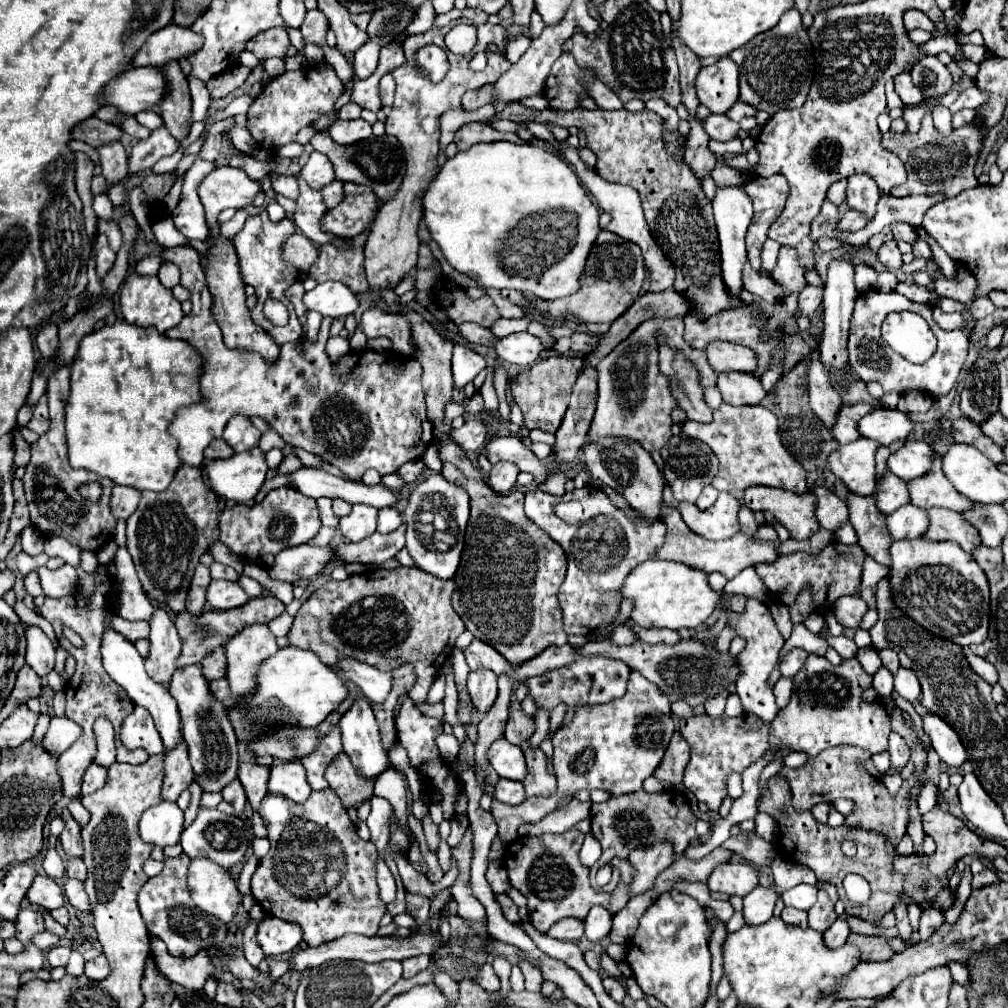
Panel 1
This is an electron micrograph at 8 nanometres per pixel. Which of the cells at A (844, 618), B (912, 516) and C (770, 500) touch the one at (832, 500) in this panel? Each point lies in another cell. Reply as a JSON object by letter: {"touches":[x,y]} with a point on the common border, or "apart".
{"A":"apart","B":"apart","C":{"touches":[814,507]}}

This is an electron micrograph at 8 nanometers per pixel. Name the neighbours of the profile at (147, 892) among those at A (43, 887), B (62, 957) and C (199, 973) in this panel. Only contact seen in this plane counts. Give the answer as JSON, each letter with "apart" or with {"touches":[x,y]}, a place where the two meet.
{"A":"apart","B":"apart","C":{"touches":[172,953]}}

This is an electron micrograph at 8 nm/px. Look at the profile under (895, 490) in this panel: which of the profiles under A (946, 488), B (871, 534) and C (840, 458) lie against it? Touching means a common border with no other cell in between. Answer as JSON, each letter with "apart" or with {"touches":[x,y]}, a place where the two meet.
{"A":{"touches":[908,492]},"B":{"touches":[877,506]},"C":{"touches":[874,485]}}

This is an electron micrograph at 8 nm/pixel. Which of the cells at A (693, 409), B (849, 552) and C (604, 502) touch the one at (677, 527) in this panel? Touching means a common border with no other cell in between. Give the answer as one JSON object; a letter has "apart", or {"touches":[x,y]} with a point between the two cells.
{"A":"apart","B":{"touches":[766,562]},"C":{"touches":[664,536]}}

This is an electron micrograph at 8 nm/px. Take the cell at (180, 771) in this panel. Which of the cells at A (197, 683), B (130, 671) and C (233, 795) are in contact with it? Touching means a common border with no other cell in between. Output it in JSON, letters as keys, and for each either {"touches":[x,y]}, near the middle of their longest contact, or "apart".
{"A":{"touches":[188,757]},"B":{"touches":[174,745]},"C":"apart"}

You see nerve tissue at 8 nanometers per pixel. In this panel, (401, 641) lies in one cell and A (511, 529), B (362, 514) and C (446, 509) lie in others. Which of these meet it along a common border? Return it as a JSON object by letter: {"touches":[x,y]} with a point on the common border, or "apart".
{"A":{"touches":[453,608]},"B":"apart","C":{"touches":[433,574]}}

